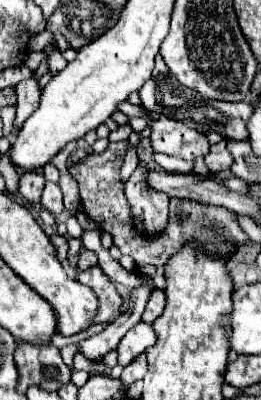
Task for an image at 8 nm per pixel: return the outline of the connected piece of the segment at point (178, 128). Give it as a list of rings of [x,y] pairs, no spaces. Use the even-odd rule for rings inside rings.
[[[163,116],[157,122],[149,124],[149,128],[155,152],[179,156],[185,160],[195,160],[199,156],[207,156],[209,152],[209,140],[205,138],[205,134],[187,128],[183,122]]]

